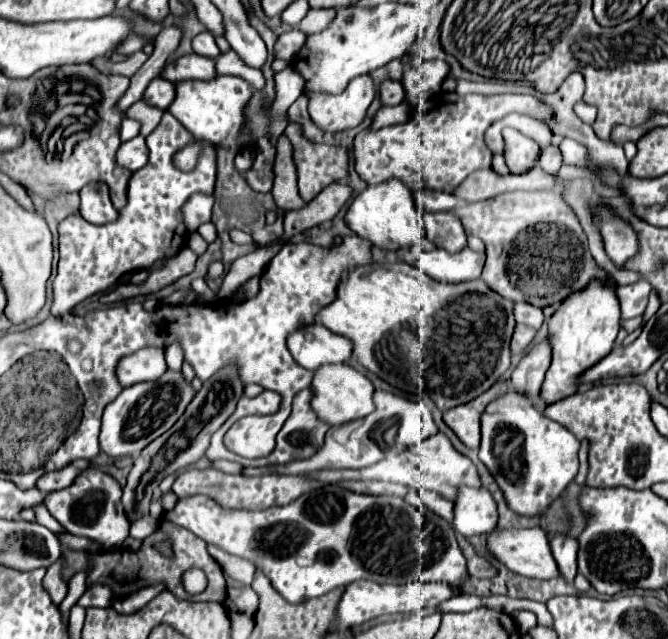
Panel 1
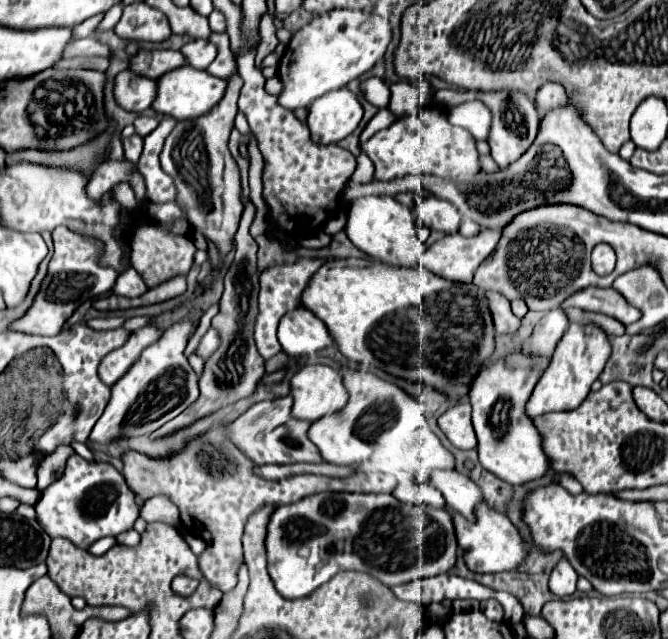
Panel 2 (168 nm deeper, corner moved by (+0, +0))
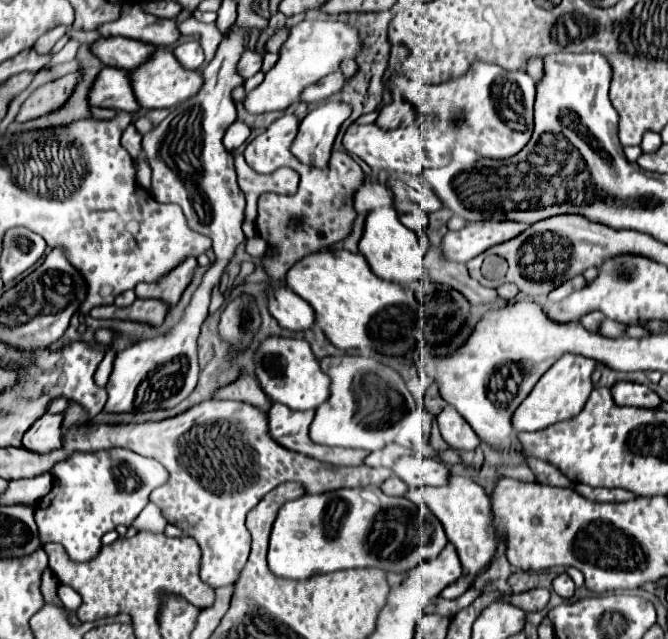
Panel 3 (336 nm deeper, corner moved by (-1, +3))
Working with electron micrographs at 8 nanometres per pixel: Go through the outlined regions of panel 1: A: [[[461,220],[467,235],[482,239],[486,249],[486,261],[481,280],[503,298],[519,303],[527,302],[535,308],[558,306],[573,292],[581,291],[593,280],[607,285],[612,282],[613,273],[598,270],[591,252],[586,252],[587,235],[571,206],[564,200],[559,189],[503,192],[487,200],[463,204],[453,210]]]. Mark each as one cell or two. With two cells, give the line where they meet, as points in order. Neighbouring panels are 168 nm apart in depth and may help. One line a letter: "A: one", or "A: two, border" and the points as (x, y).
A: one

